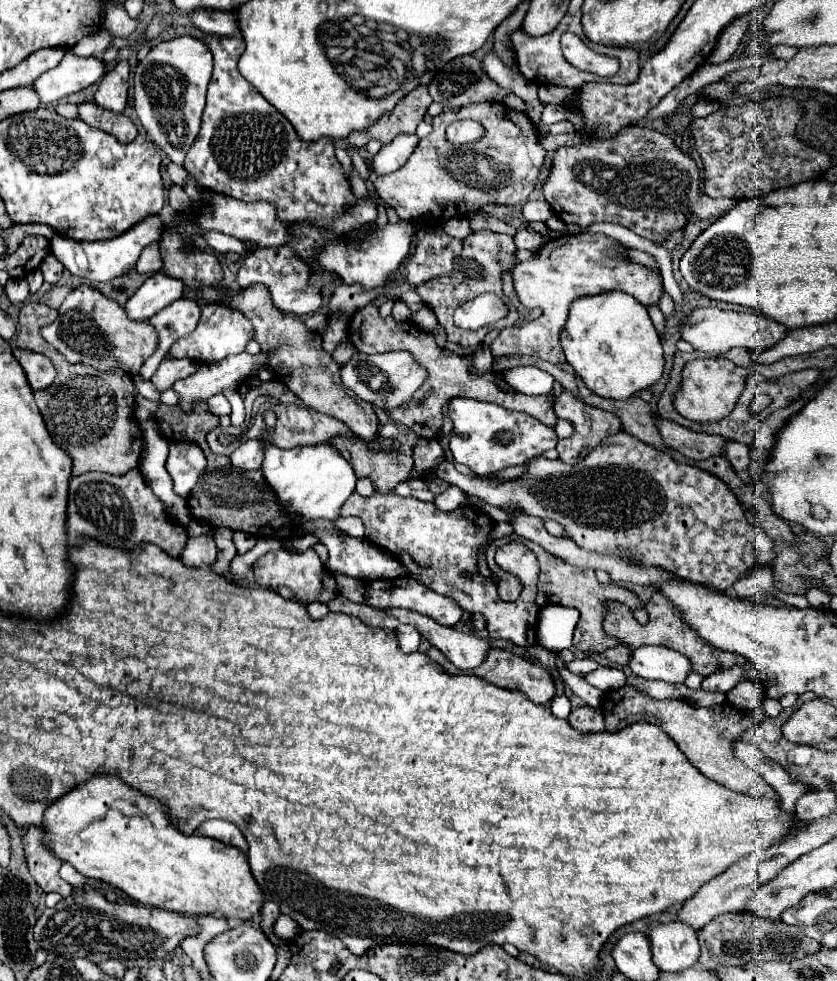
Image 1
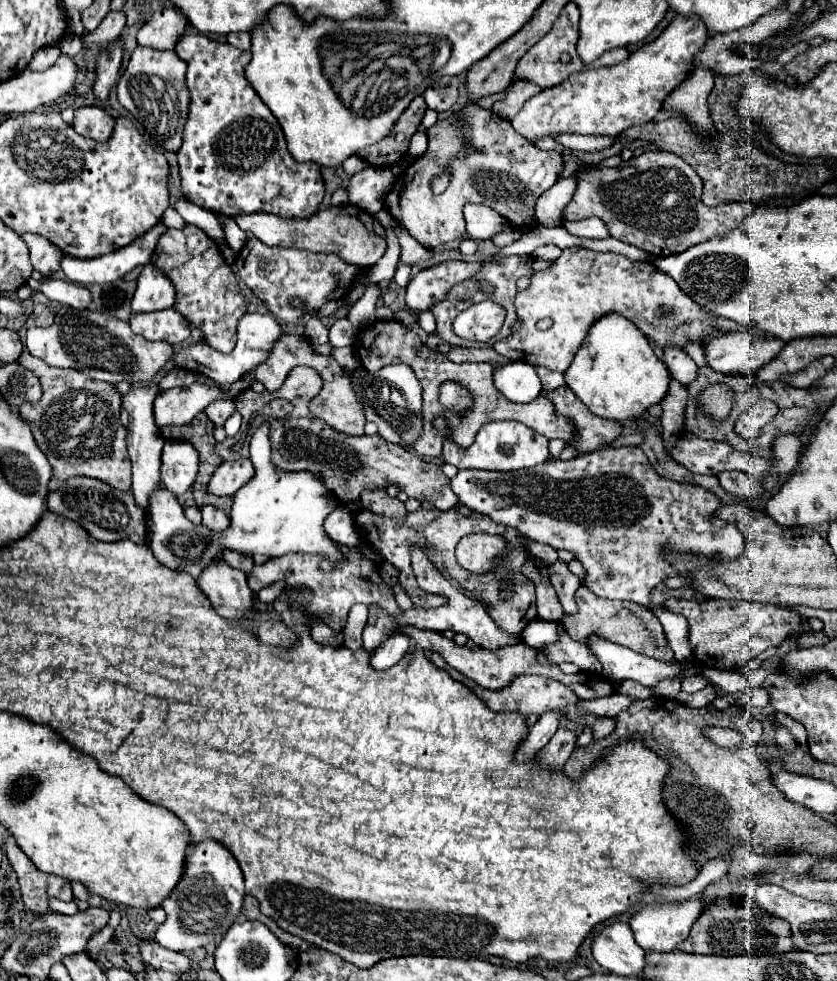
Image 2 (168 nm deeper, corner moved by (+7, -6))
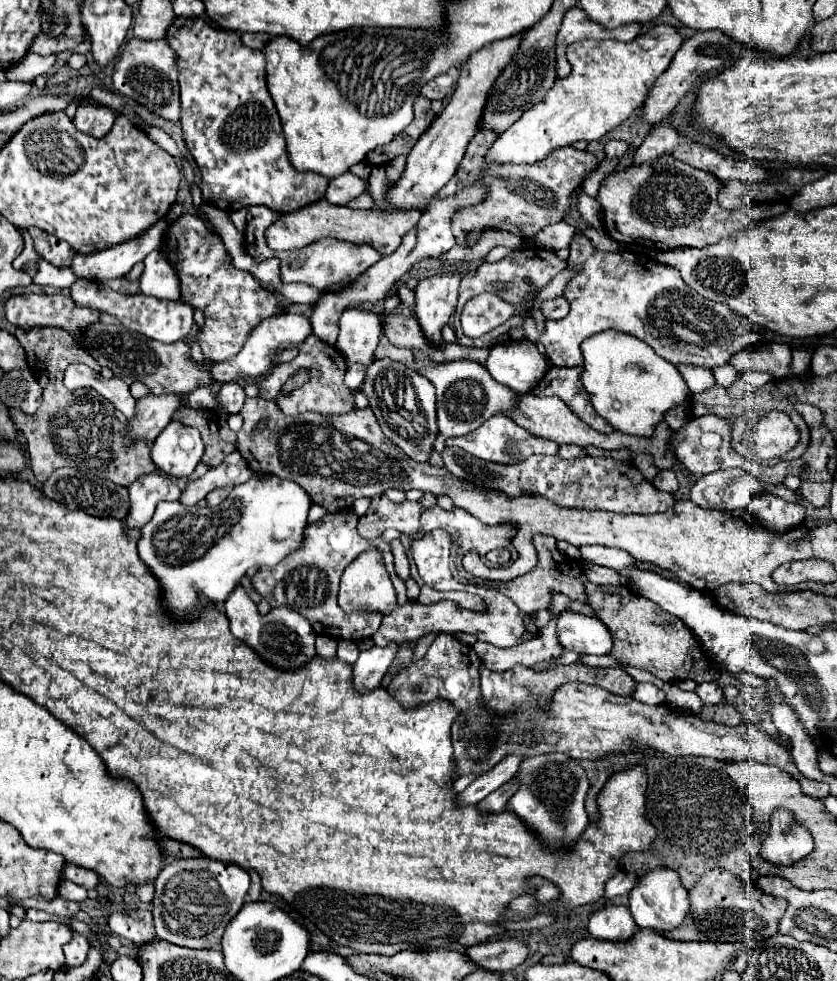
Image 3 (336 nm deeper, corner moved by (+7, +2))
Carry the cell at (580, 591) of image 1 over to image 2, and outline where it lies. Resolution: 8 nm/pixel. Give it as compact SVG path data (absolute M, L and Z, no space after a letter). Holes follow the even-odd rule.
M584 584L576 590L574 600L578 604L576 614L564 614L562 616L566 632L572 640L586 644L592 636L598 636L598 638L610 640L614 644L626 646L634 652L640 652L640 654L646 654L646 656L652 656L652 658L658 658L658 660L672 660L674 658L674 654L668 650L664 630L662 630L658 618L654 616L654 612L650 608L644 608L636 602L600 598ZM642 612L644 612L644 616L642 616Z

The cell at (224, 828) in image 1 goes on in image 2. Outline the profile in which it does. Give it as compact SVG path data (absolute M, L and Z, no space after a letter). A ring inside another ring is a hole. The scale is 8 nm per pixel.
M214 838L200 842L200 846L192 850L192 868L186 868L182 882L164 900L168 918L156 932L156 942L160 946L176 952L194 952L208 944L216 944L234 924L246 894L240 866L228 852L230 850Z

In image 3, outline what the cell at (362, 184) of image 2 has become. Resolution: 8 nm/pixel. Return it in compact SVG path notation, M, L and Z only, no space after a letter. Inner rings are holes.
M342 174L340 178L330 180L324 198L334 206L346 206L350 200L366 192L366 182L354 174Z

